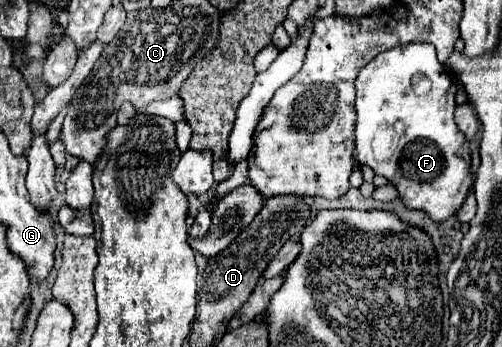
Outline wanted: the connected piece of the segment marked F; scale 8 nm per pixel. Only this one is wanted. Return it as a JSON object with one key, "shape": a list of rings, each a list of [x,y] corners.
{"shape":[[[408,43],[380,53],[356,79],[356,159],[370,165],[376,175],[384,175],[396,185],[402,201],[410,209],[424,209],[434,221],[446,221],[464,203],[470,187],[470,143],[454,123],[456,81],[436,59],[428,43]]]}

